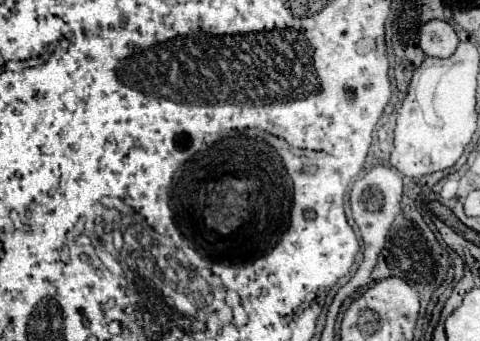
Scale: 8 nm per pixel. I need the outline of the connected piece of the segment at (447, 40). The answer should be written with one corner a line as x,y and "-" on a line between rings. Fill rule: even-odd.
429,21
421,27
419,35
419,47
425,55
431,57
449,57
453,55
459,39
453,31
453,27
447,21

